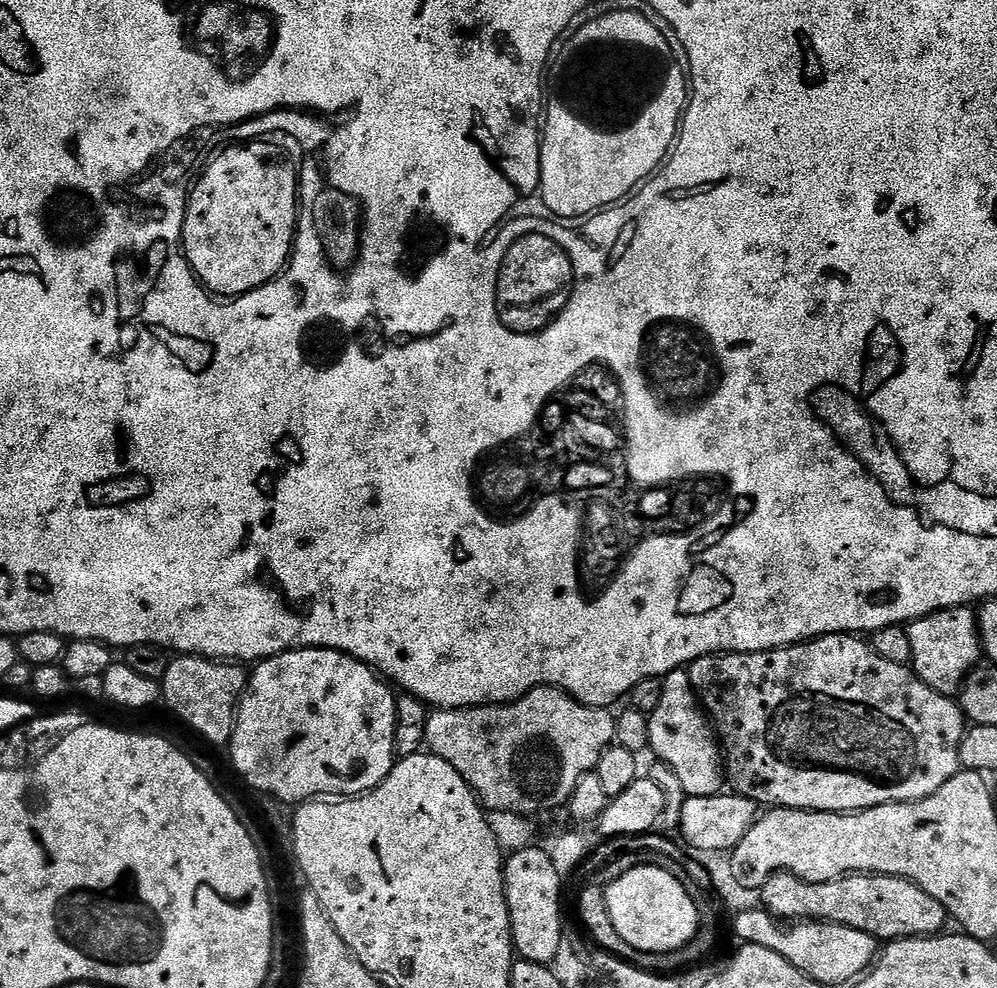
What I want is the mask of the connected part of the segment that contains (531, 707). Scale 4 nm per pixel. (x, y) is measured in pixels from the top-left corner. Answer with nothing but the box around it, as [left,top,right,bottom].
[424,688,616,817]

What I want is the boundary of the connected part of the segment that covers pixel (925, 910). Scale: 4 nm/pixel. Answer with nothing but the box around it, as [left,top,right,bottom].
[758,872,950,942]

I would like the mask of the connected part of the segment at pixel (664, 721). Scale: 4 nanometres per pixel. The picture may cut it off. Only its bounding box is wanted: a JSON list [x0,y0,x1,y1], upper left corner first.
[648,671,724,797]

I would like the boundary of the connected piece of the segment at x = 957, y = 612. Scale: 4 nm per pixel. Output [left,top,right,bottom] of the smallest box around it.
[907,607,981,697]

